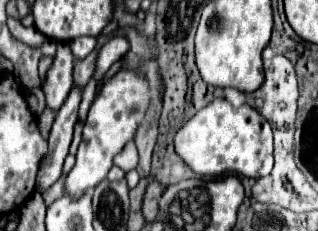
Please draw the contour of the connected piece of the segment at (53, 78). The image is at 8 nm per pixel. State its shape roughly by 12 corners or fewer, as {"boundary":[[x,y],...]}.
{"boundary":[[66,42],[58,50],[42,92],[58,110],[74,86],[74,54]]}

